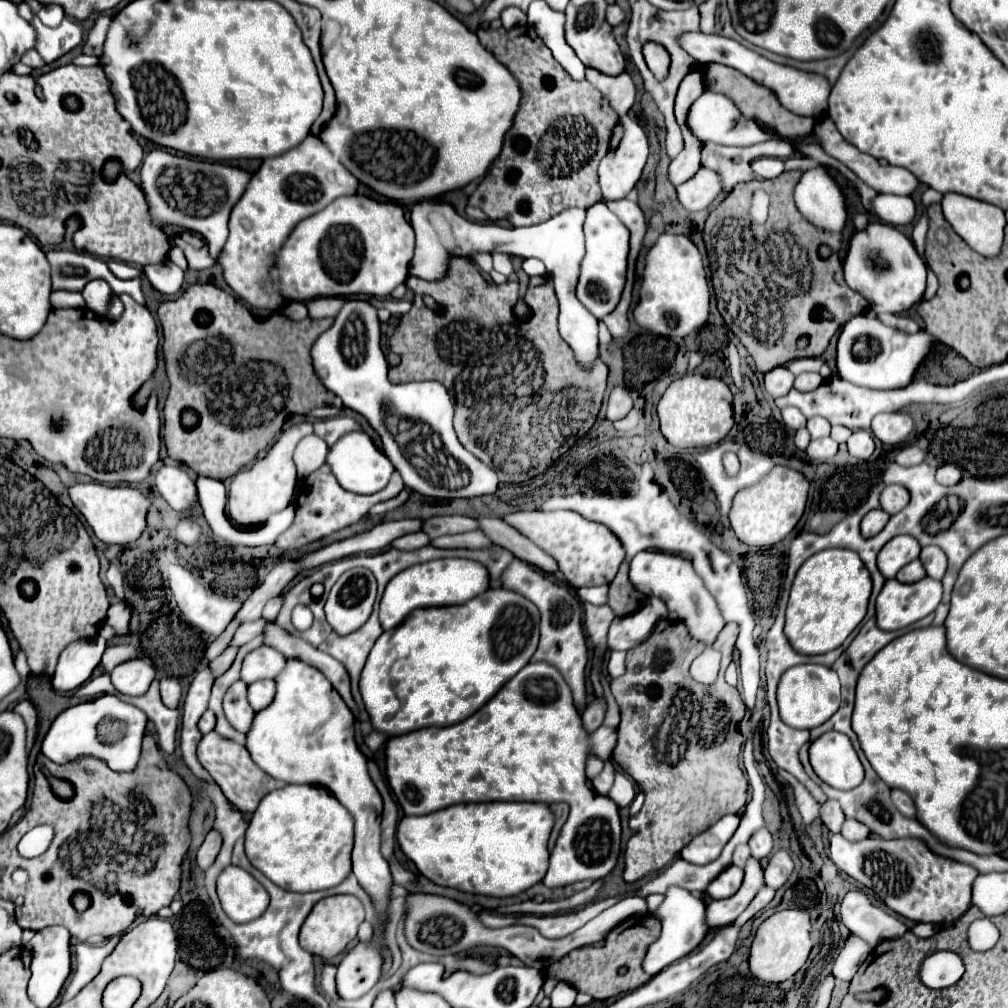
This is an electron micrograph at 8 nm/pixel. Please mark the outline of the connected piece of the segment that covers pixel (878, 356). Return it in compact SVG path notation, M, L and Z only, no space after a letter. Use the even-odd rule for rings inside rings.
M859 315L841 329L841 337L837 343L837 371L841 379L869 389L907 387L937 343L939 339L927 331L905 333L895 327L883 325L879 319ZM873 347L877 347L875 355L871 353Z

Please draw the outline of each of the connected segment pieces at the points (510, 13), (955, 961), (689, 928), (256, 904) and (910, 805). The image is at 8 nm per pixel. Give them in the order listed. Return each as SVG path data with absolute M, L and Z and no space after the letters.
M509 7L509 9L505 9L501 13L501 21L503 21L505 29L513 29L517 25L523 27L523 25L527 25L527 15L521 9L517 9L517 7Z
M937 951L923 961L919 975L927 987L951 987L963 975L963 961L953 951Z
M671 885L665 891L663 903L655 911L651 911L651 915L657 917L661 921L661 927L663 927L659 939L653 941L653 945L647 947L647 955L643 959L643 971L653 977L663 967L667 967L667 965L675 963L677 959L685 957L687 953L691 953L703 941L703 937L709 931L709 927L705 925L705 901L697 899L687 889L677 887L677 885Z
M237 865L225 867L217 879L217 895L223 911L235 923L247 923L257 919L269 905L269 893L265 887L245 869Z
M893 789L891 791L891 799L893 799L893 805L905 815L905 817L915 817L917 809L915 809L915 803L911 799L909 793L901 791L901 789Z

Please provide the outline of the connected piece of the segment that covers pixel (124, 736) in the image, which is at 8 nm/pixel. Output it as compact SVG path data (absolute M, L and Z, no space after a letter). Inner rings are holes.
M101 695L93 701L79 703L65 709L51 725L41 751L53 763L69 763L79 757L97 757L117 773L129 773L137 767L141 755L141 741L145 735L147 715L117 695ZM101 743L101 747L97 747Z

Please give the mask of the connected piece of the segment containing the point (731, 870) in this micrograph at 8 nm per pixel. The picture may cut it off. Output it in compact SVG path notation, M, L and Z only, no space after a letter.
M731 865L717 879L713 879L709 883L707 895L709 895L709 899L725 899L725 897L731 897L741 887L741 881L743 881L743 869Z

